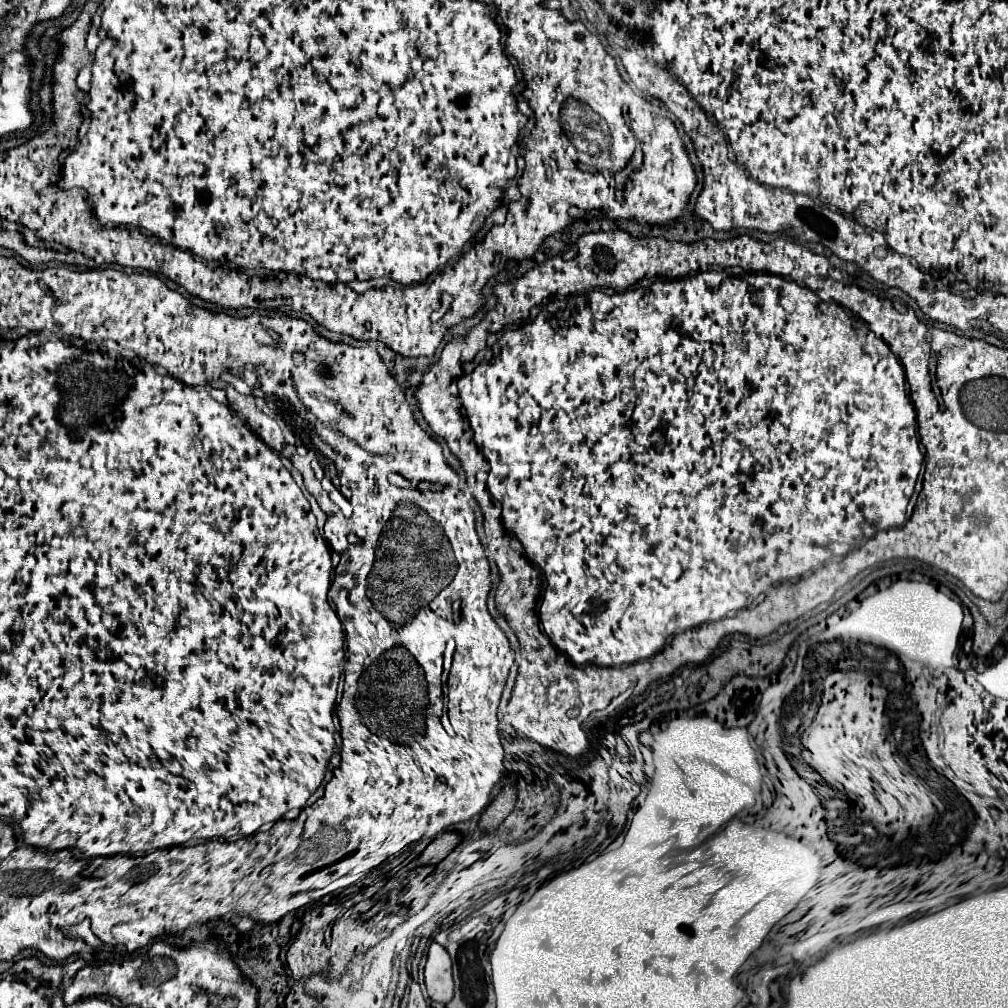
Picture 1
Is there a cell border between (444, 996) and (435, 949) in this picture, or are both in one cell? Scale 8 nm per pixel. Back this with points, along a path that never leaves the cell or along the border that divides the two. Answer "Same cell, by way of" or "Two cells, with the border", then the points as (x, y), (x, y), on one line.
Same cell, by way of (434, 973)

